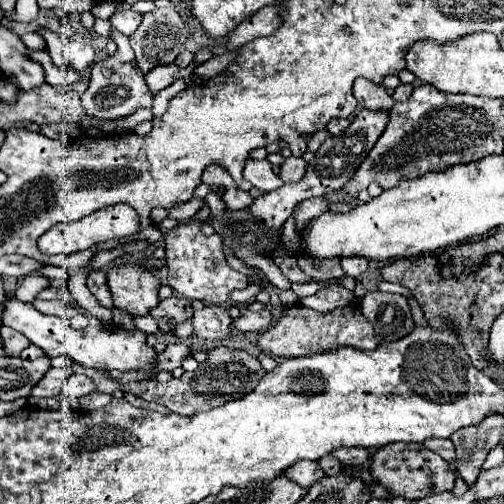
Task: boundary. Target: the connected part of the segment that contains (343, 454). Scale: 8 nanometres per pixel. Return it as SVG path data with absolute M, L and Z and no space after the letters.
M354 446L354 448L338 448L338 450L330 452L330 456L340 460L344 466L360 466L370 458L370 452L366 448Z

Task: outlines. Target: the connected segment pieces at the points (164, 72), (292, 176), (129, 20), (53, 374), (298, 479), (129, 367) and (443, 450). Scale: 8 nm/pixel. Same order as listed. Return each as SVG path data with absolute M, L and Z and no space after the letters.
M192 63L186 68L176 66L176 64L166 64L166 66L156 66L154 70L150 70L146 74L146 84L150 88L152 94L160 92L162 88L170 86L176 79L188 78L193 75L194 70L198 67L197 64Z
M290 156L284 160L282 164L282 170L280 170L280 178L284 182L298 182L302 180L306 174L306 162L304 158L296 158L296 156Z
M118 10L116 14L112 14L110 22L112 22L112 26L118 28L122 34L130 36L130 34L134 34L134 30L138 30L138 26L140 26L140 22L142 22L142 14L134 12L134 10Z
M50 368L44 378L34 386L32 396L58 396L64 390L66 380L72 376L72 370L68 368Z
M302 460L302 462L296 462L294 466L290 466L288 470L284 470L284 476L290 478L292 482L296 482L302 488L308 488L318 478L322 478L324 472L318 468L318 462L306 462L306 460Z
M8 296L6 308L4 308L4 326L10 326L24 334L34 346L40 346L46 350L46 355L50 358L68 354L74 362L86 366L86 368L96 368L96 370L120 370L120 372L152 372L156 366L156 350L146 344L146 332L142 330L108 330L102 322L90 316L90 322L84 330L76 330L68 324L68 320L58 318L58 316L44 316L40 314L32 304L24 304L14 300L14 296Z
M428 438L424 442L424 446L428 446L430 450L434 450L436 454L440 454L446 462L454 464L456 460L456 450L454 450L454 442L450 438Z

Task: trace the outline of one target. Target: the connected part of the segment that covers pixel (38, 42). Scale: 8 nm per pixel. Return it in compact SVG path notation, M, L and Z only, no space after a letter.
M36 32L24 34L24 36L22 36L22 42L24 42L28 48L32 48L32 50L46 50L44 38L42 38L40 34L36 34Z

